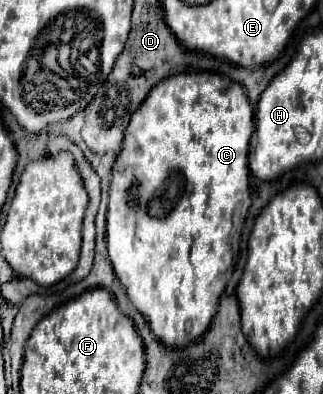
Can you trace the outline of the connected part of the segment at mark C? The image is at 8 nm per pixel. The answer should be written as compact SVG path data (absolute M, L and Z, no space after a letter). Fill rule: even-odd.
M186 70L174 76L168 76L162 80L162 84L156 84L146 100L138 106L138 112L134 112L126 136L124 136L124 146L122 152L118 154L114 168L112 168L112 182L110 182L110 204L108 204L108 216L106 216L106 234L108 234L108 256L112 260L112 268L126 286L126 294L130 296L130 302L138 312L144 314L148 320L152 332L156 338L162 340L162 344L180 348L196 338L200 338L206 328L212 322L212 316L218 310L218 298L226 288L226 282L232 274L232 252L238 246L240 230L244 226L244 218L250 208L250 170L248 170L248 142L254 132L254 108L252 102L246 96L246 90L242 84L232 82L226 76L212 74L212 72L196 72L196 70Z

